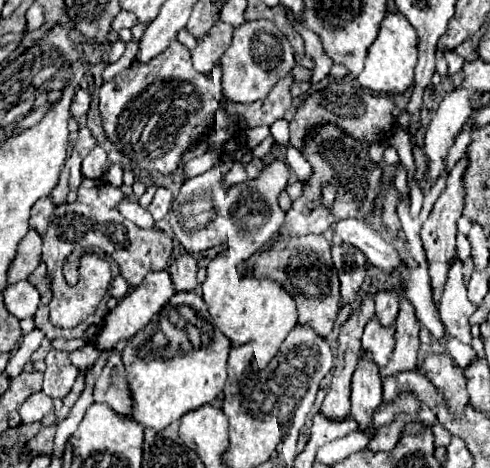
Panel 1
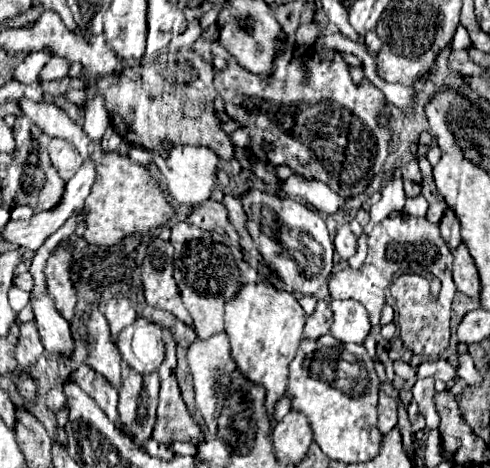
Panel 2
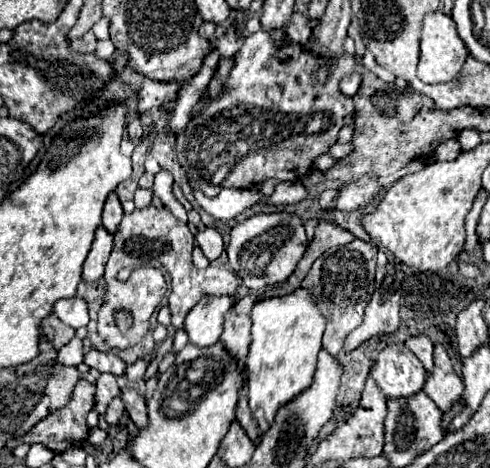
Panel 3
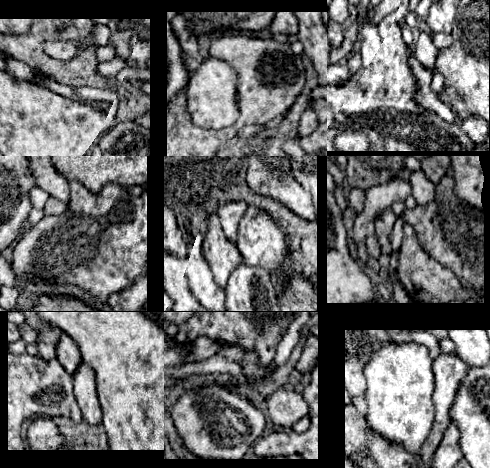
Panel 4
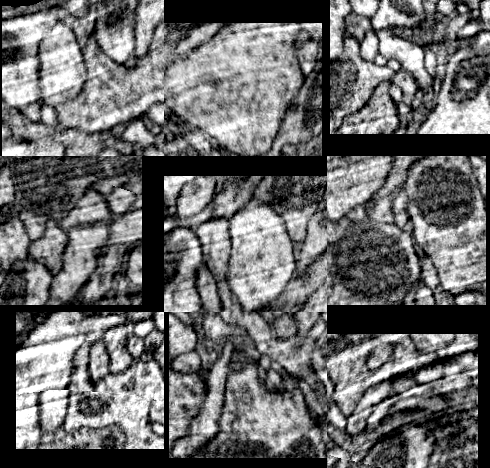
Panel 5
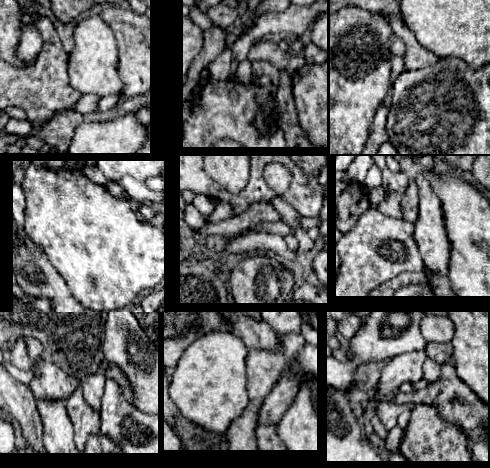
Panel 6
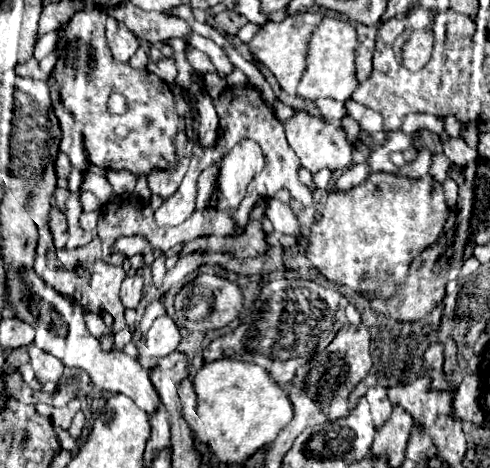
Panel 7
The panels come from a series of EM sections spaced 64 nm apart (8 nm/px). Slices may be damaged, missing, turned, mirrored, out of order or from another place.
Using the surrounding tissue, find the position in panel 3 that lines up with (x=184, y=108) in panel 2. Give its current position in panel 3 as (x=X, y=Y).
(x=373, y=134)

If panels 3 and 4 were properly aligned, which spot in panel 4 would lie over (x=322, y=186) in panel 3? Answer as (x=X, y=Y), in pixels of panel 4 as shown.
(x=142, y=58)

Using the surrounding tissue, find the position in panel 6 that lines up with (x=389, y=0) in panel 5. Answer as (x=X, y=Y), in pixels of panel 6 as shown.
(x=407, y=326)

